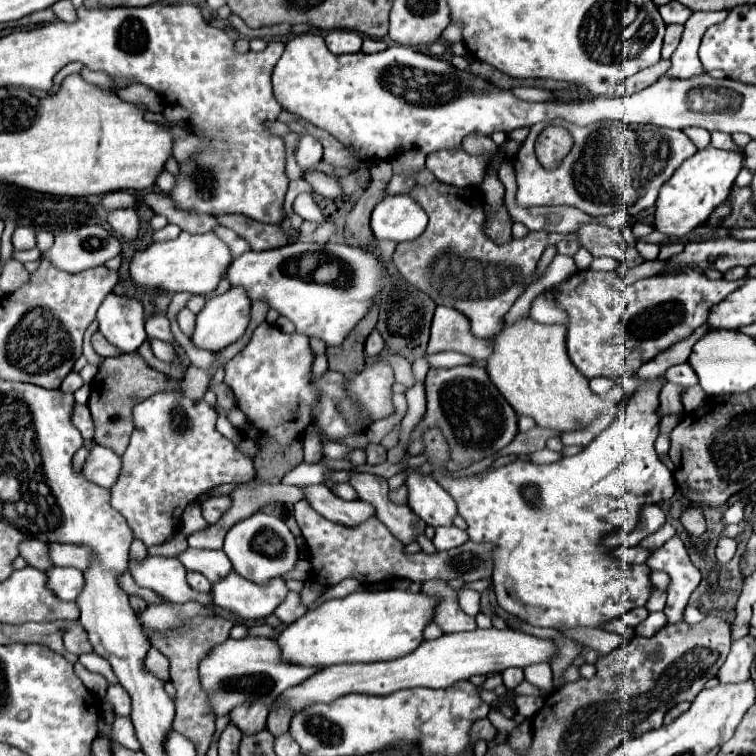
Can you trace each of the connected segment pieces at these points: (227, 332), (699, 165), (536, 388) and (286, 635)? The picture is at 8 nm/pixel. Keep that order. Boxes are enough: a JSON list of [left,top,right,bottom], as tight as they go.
[[192,287,252,353],[656,147,744,239],[486,317,604,433],[278,589,440,667]]

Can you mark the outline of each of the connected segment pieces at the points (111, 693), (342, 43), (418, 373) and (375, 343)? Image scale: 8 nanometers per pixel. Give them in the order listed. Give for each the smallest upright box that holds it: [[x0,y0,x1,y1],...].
[[104,685,132,715],[326,29,362,55],[412,357,429,383],[364,329,384,357]]

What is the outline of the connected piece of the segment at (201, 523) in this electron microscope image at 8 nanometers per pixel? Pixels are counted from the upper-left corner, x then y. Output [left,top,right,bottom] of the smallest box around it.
[181,504,209,537]

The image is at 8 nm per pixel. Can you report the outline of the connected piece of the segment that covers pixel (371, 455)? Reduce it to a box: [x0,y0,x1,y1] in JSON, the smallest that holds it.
[366,445,386,465]

